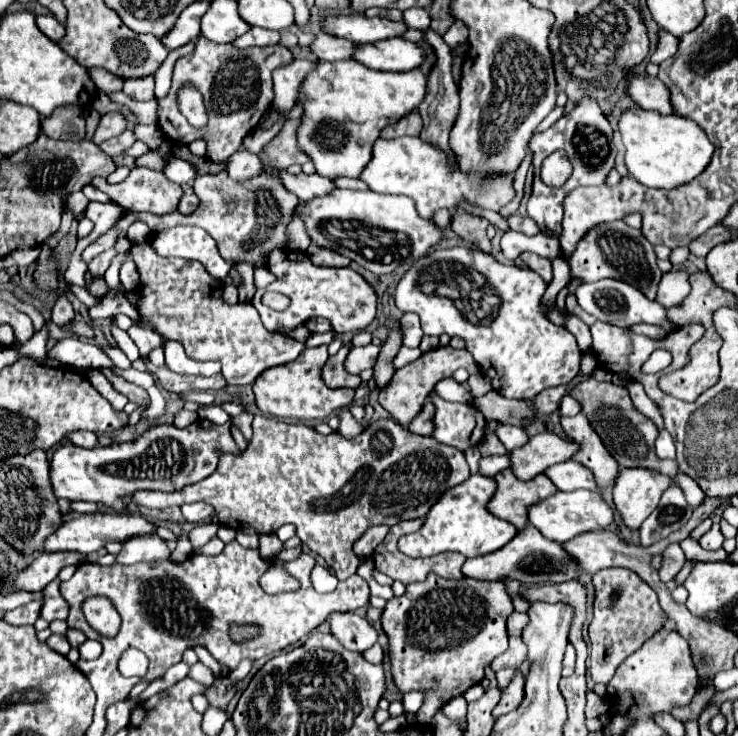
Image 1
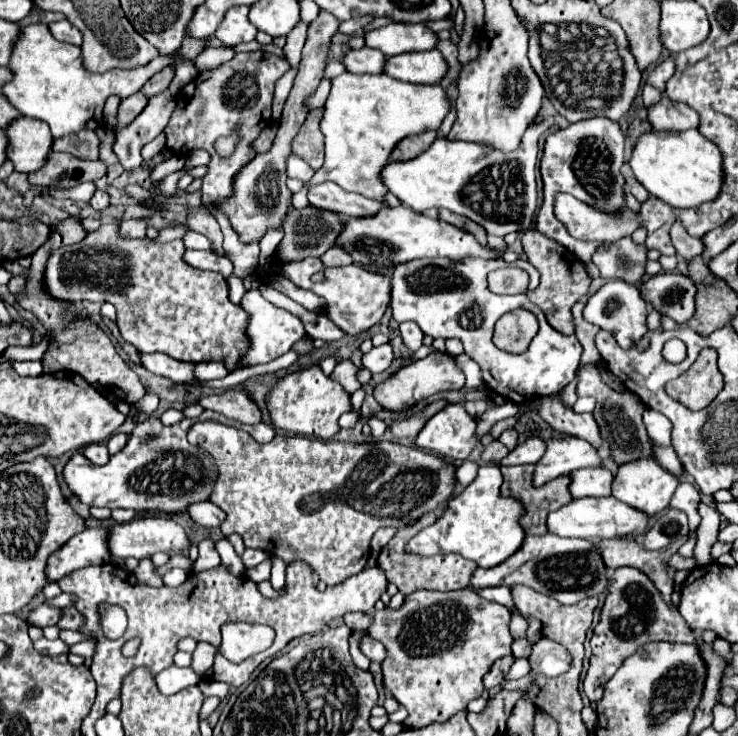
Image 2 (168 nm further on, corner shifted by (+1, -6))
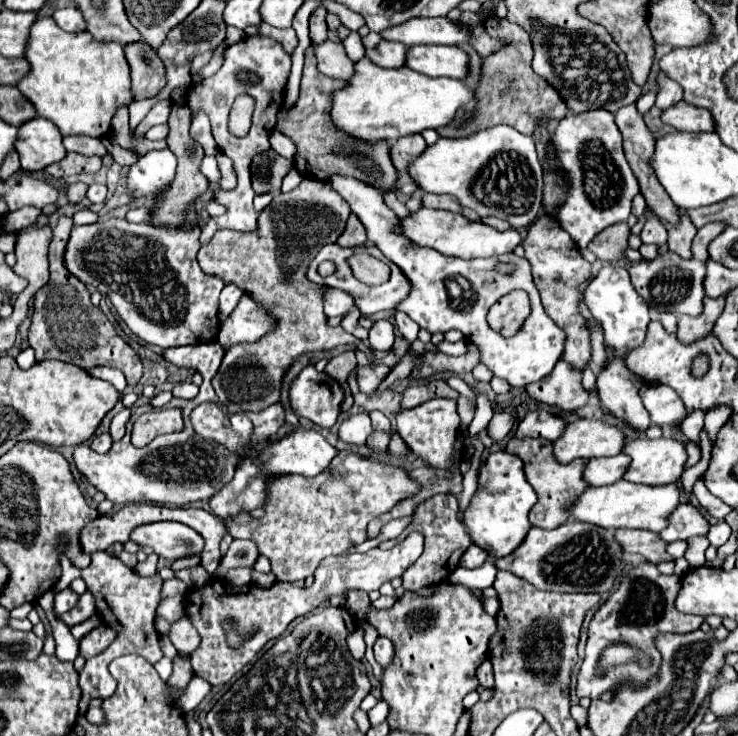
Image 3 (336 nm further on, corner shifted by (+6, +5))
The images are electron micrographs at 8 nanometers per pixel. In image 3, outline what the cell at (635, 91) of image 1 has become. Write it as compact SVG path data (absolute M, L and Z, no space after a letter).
M685 100L665 108L661 112L661 120L683 132L713 132L713 118L705 108L691 106Z

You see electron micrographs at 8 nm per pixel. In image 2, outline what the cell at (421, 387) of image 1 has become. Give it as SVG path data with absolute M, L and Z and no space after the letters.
M434 353L424 359L418 359L402 369L398 369L394 375L390 375L386 381L374 387L374 399L388 411L402 411L412 405L416 405L422 399L428 399L434 393L450 391L450 389L462 389L464 387L464 373L454 365L452 357L446 353Z

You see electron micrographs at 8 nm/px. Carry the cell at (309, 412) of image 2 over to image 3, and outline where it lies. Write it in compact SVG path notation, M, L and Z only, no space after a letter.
M313 364L305 366L289 388L291 410L321 428L331 428L337 422L343 398L343 388L325 372L317 372Z

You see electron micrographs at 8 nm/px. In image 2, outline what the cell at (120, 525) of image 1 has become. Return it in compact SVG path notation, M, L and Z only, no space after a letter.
M144 517L144 519L132 519L128 523L122 525L114 525L110 527L110 539L108 539L108 547L112 551L114 557L136 557L136 559L146 559L152 557L158 551L164 553L184 553L190 551L192 541L188 539L186 531L182 525L178 525L174 519L170 517Z

